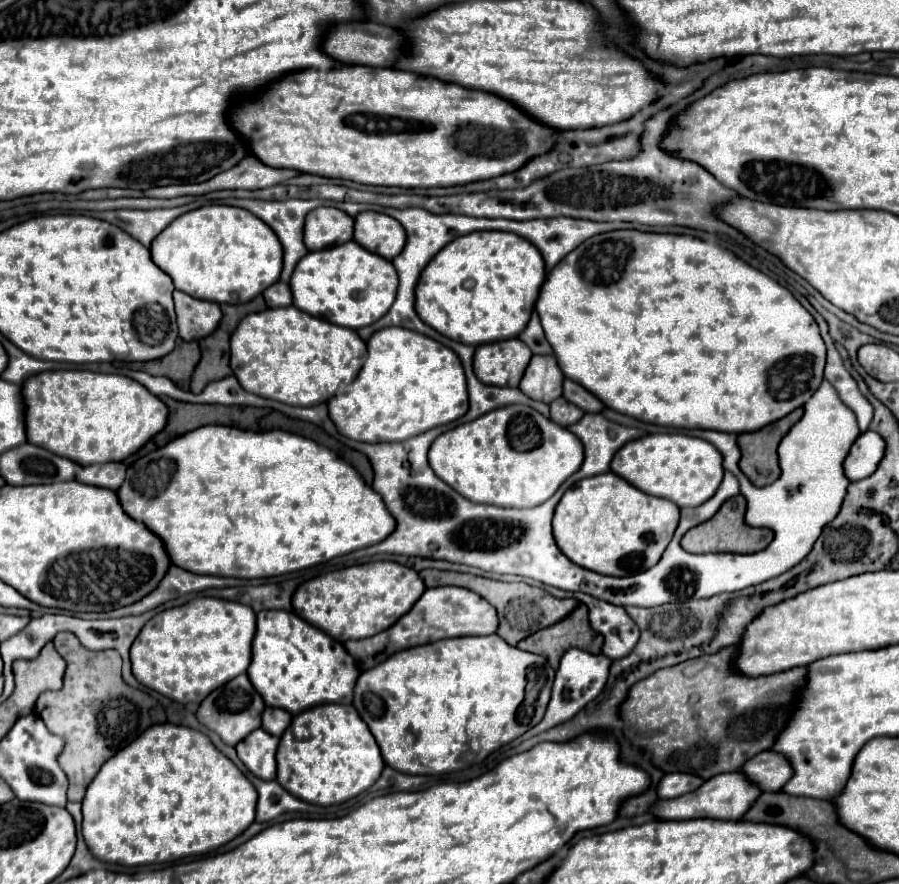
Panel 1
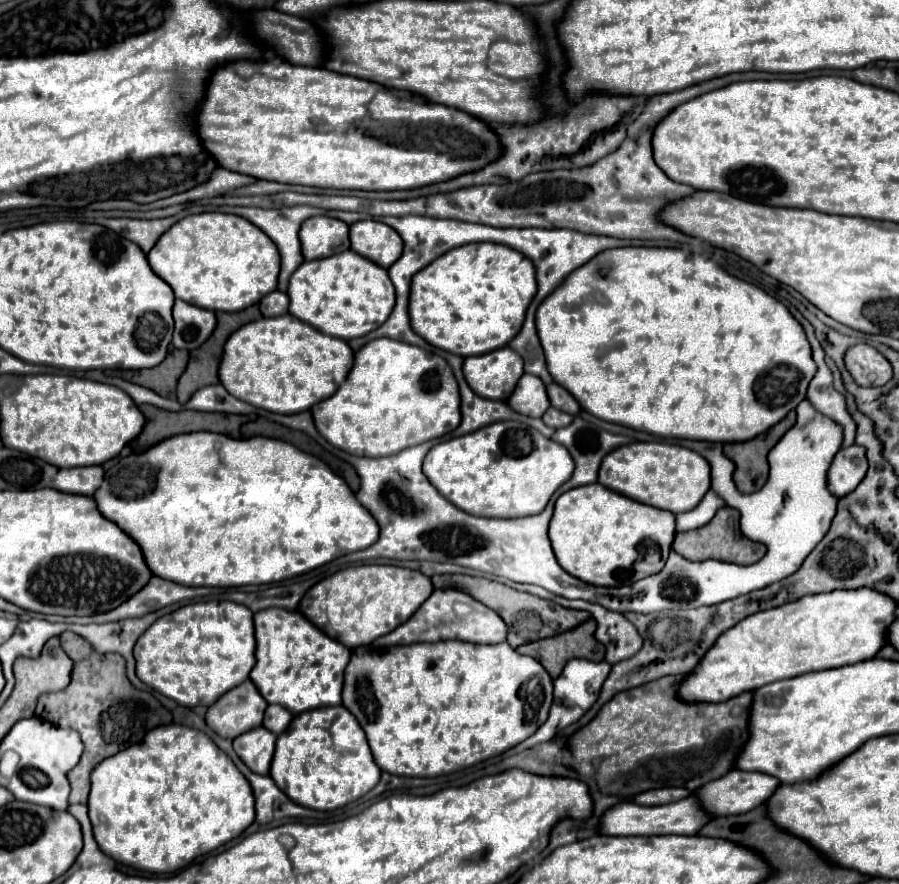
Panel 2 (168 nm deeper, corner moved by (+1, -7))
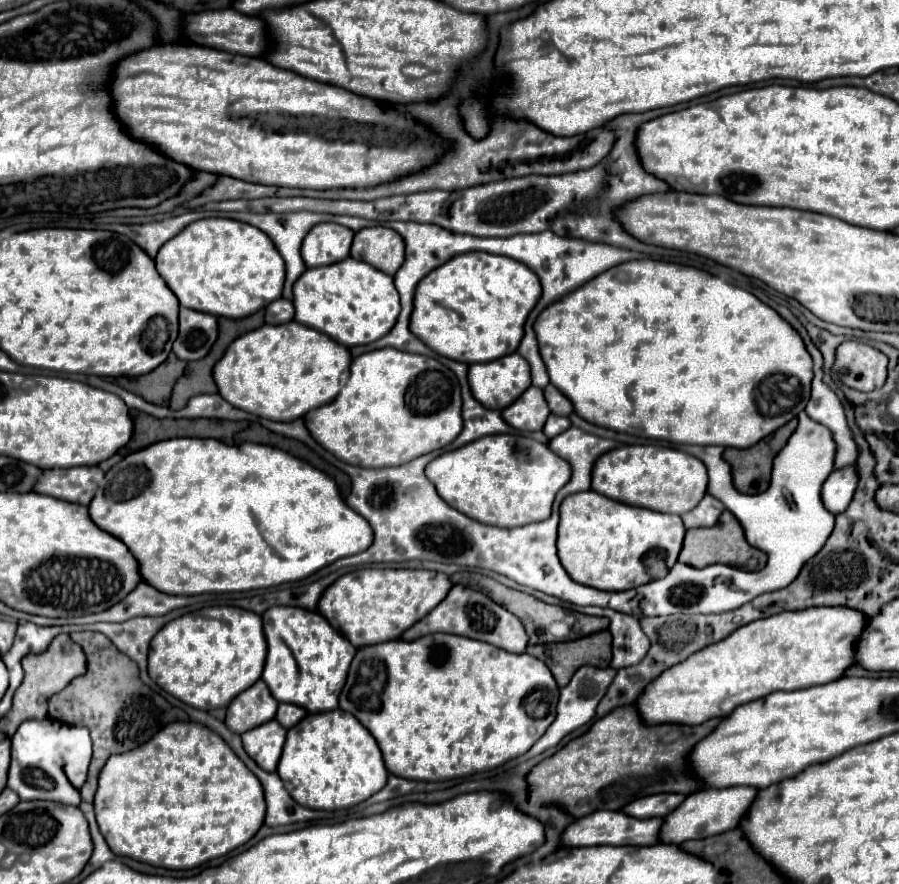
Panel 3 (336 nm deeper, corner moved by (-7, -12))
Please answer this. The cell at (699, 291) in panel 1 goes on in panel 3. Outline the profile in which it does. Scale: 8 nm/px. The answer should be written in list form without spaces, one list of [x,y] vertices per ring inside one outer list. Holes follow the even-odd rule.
[[[640,259],[640,261],[628,261],[618,267],[612,267],[604,271],[602,275],[594,277],[586,285],[578,287],[576,291],[564,295],[562,299],[548,305],[534,323],[534,333],[538,339],[540,355],[544,359],[550,383],[556,385],[574,405],[574,411],[600,427],[632,433],[638,437],[650,437],[650,439],[664,439],[670,443],[690,443],[690,445],[722,445],[722,447],[738,447],[748,449],[756,445],[766,435],[774,433],[788,421],[792,421],[800,411],[804,411],[808,397],[810,397],[810,381],[812,381],[812,357],[808,355],[800,335],[768,305],[764,305],[760,299],[756,299],[752,293],[734,287],[726,283],[718,276],[710,275],[706,271],[688,267],[688,265],[676,265],[676,263],[664,263],[664,261],[652,261],[652,259]]]

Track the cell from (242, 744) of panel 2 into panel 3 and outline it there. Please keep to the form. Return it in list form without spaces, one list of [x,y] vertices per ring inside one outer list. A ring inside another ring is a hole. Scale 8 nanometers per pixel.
[[[274,719],[268,721],[268,725],[260,725],[260,729],[250,729],[248,733],[242,733],[246,753],[264,771],[276,771],[284,741],[286,741],[286,729]]]

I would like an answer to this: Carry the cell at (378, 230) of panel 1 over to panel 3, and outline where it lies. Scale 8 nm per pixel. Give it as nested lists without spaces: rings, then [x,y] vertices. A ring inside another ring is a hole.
[[[388,227],[360,229],[354,235],[350,257],[394,275],[404,263],[404,241]]]

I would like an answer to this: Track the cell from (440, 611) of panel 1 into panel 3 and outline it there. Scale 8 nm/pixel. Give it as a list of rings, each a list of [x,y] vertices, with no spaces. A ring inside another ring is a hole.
[[[454,585],[448,597],[442,603],[438,603],[422,621],[412,625],[404,635],[406,635],[406,641],[414,641],[426,633],[436,633],[436,631],[478,639],[478,641],[496,645],[500,649],[506,649],[510,653],[524,653],[528,645],[528,633],[514,613],[502,609],[502,605],[492,601],[488,595],[466,585]]]

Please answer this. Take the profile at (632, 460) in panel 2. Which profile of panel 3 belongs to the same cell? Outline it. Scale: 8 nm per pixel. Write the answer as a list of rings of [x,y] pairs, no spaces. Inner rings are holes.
[[[624,445],[600,455],[592,469],[592,489],[614,501],[660,513],[682,515],[692,511],[704,497],[708,473],[700,459],[656,445]]]

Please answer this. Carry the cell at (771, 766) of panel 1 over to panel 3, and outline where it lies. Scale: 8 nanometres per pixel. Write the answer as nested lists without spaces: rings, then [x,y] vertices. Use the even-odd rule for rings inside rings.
[[[726,787],[726,789],[702,789],[690,793],[668,817],[664,817],[664,833],[660,833],[660,843],[680,845],[690,839],[700,839],[708,835],[718,835],[728,829],[734,829],[742,815],[748,811],[750,803],[756,797],[752,787]]]

